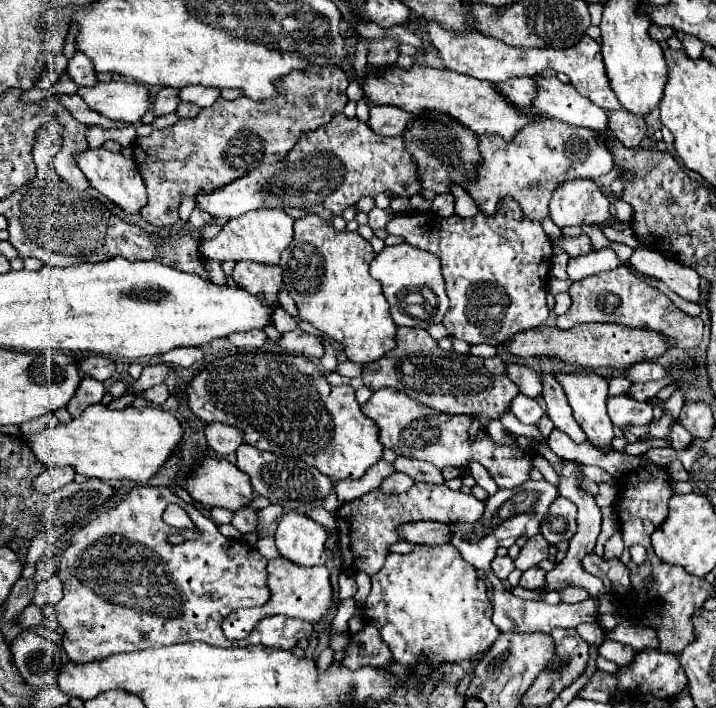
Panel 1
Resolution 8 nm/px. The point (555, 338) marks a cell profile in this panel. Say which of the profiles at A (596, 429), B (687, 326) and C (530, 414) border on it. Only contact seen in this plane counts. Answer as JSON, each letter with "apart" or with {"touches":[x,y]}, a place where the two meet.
{"A":{"touches":[587,369]},"B":{"touches":[622,325]},"C":"apart"}

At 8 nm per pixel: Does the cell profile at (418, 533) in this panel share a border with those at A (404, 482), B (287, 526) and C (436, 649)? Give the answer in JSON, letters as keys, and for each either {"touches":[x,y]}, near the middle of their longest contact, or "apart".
{"A":"apart","B":"apart","C":{"touches":[432,544]}}

